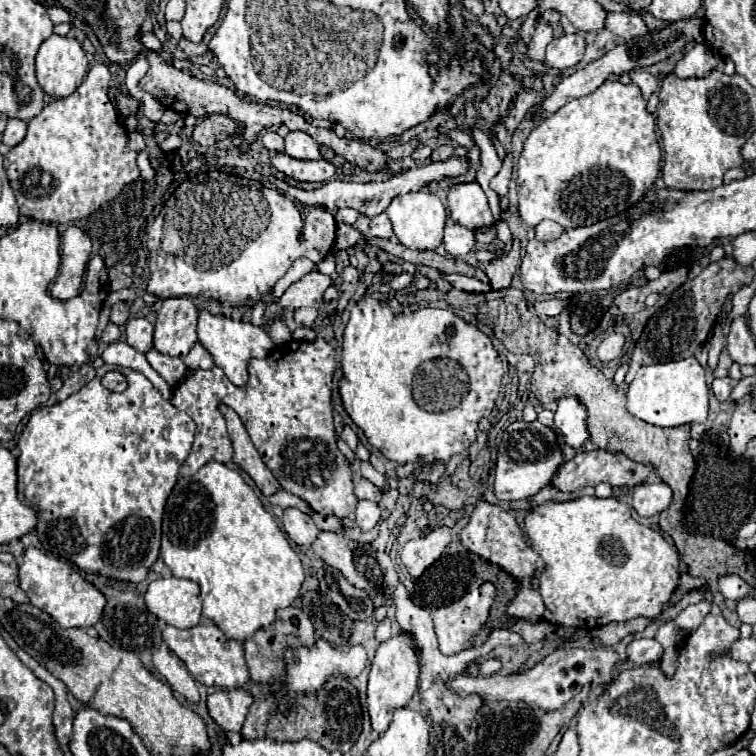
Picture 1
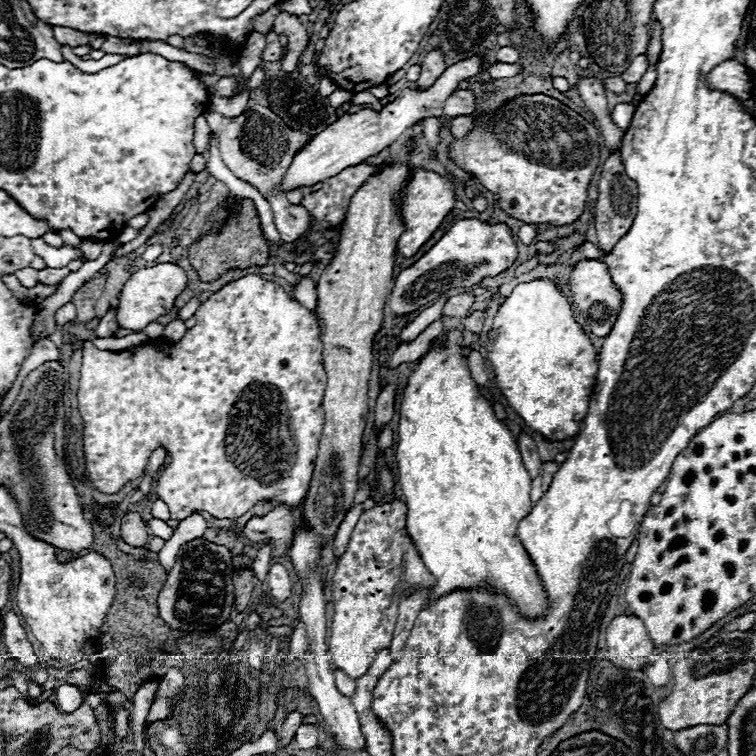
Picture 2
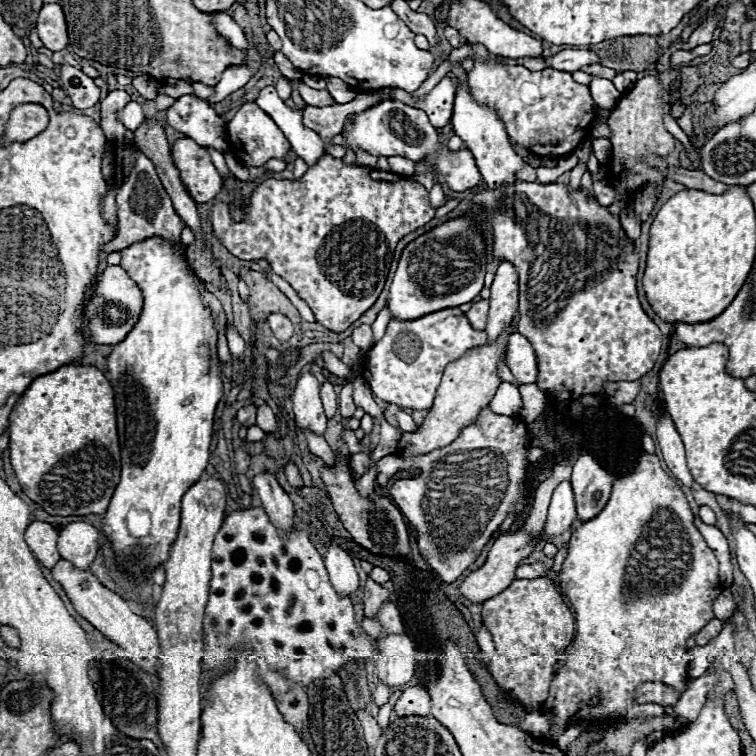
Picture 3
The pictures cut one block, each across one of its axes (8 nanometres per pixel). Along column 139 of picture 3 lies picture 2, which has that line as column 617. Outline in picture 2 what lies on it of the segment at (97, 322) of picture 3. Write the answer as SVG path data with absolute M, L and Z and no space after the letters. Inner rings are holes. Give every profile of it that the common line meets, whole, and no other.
M582 260L572 270L568 286L572 292L572 302L580 310L584 320L588 320L588 328L592 330L592 334L598 338L606 338L612 332L612 326L622 310L622 292L612 282L608 266L602 260Z

